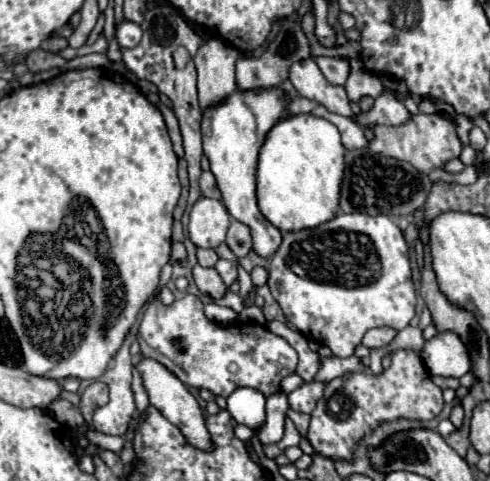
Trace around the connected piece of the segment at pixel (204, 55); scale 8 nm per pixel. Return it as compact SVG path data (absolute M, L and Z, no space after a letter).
M209 39L195 55L197 67L197 89L199 89L199 105L203 109L217 107L231 93L237 91L235 85L235 61L239 59L239 51L229 47L221 39Z

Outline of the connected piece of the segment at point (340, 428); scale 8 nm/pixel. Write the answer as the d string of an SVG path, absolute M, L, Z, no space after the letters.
M397 351L391 357L391 365L381 375L345 375L325 385L325 393L311 413L311 425L307 439L313 449L331 459L347 459L353 453L355 443L369 433L381 421L393 421L397 417L427 421L441 413L445 401L437 385L433 385L429 371L413 351Z

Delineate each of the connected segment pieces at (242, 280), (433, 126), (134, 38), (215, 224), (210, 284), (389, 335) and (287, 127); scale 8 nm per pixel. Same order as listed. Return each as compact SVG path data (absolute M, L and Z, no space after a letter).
M240 265L238 266L238 281L240 284L239 294L243 299L247 299L251 291L255 290L251 275L243 269Z
M413 115L407 125L401 127L385 127L385 125L375 125L375 141L369 143L369 149L373 153L393 157L399 161L411 163L417 171L421 173L431 173L433 169L443 169L449 159L455 159L461 155L461 141L457 137L457 127L449 117L441 115Z
M123 21L121 27L117 29L115 37L117 37L117 43L119 47L123 49L131 49L131 47L137 47L139 41L141 41L141 27L137 23L131 23L131 21Z
M199 197L189 213L189 237L195 247L215 249L225 241L229 213L217 199Z
M195 265L193 267L193 277L195 277L195 283L197 283L199 291L205 293L205 295L211 295L213 299L223 297L223 293L227 291L225 283L221 281L221 277L219 277L219 273L215 269Z
M381 327L381 329L371 329L365 333L363 337L363 345L369 347L369 349L375 349L375 347L385 347L385 345L391 345L391 341L395 339L397 331L391 329L391 327Z
M311 113L279 119L267 133L257 161L257 203L261 213L281 231L311 229L333 219L345 169L343 157L345 147L339 131L327 119Z

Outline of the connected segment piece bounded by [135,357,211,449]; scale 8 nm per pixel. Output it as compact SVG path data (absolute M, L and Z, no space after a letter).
M141 357L139 363L135 365L141 379L143 379L143 387L149 395L149 403L153 407L157 407L173 425L177 425L181 429L181 433L185 435L185 439L193 445L193 447L199 447L199 449L211 449L211 437L209 437L209 431L205 427L205 417L203 417L203 411L197 403L197 399L189 393L189 389L179 381L177 375L173 375L165 365L161 365L159 361L151 359L151 357Z

